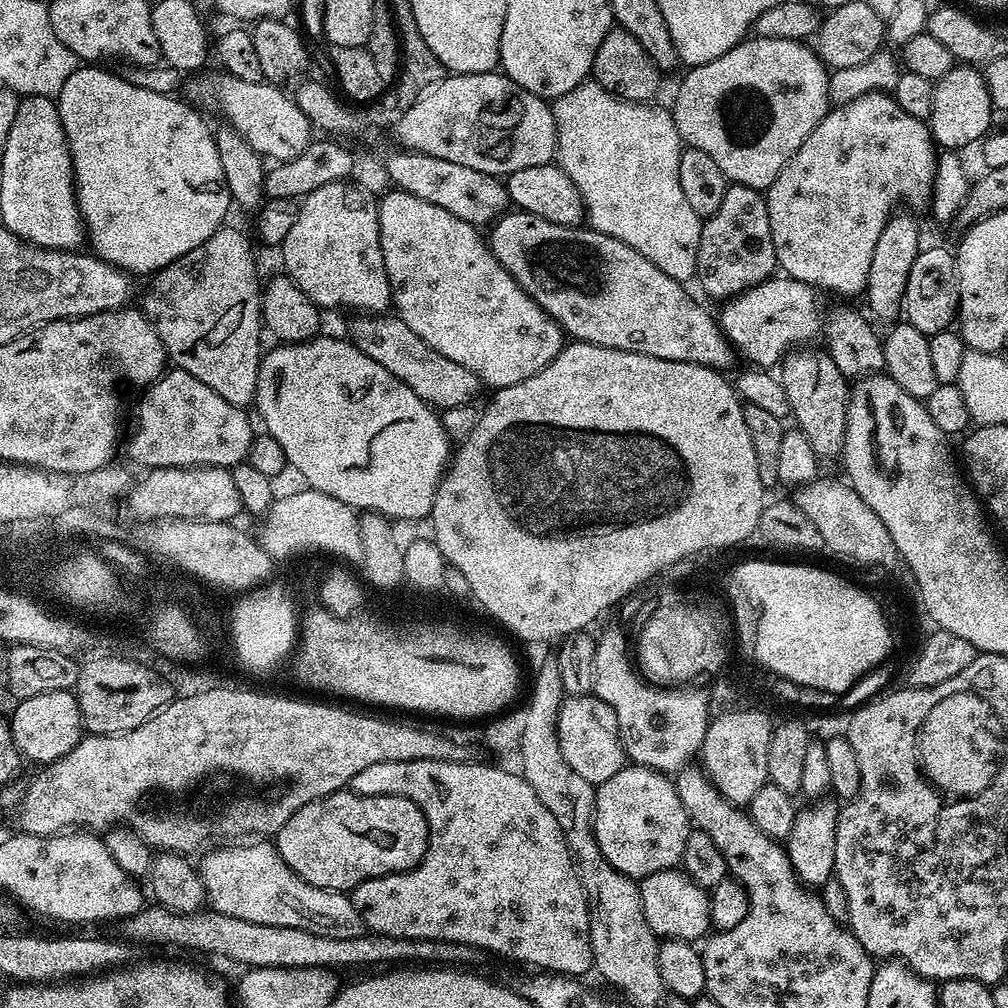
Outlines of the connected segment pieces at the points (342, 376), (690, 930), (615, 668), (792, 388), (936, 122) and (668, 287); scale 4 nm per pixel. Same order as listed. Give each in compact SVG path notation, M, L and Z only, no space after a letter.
M321 334L312 340L280 342L272 347L276 348L270 349L269 352L267 349L260 357L254 409L256 408L261 422L264 423L263 431L269 432L274 438L274 442L278 442L278 446L282 446L282 454L286 454L291 471L296 471L308 483L305 485L311 491L321 492L330 498L338 498L338 502L349 504L350 507L361 513L376 512L379 516L387 516L393 522L420 520L423 516L425 519L432 511L436 487L440 485L440 479L444 477L450 463L450 448L448 452L450 441L444 429L444 421L438 415L437 409L422 398L418 398L418 394L414 394L414 390L410 390L410 386L406 386L406 382L398 382L398 378L394 378L394 374L390 374L390 370L386 370L386 366L378 366L378 362L374 362L374 358L362 354L362 350L356 347L351 339L335 340L332 336Z
M679 867L658 870L639 881L639 886L642 914L658 938L696 942L696 939L699 941L709 935L709 893L695 884Z
M608 628L596 636L594 650L594 678L592 692L606 706L614 710L618 718L620 741L624 747L625 757L631 763L640 764L643 768L652 768L656 772L675 774L689 763L691 756L699 753L702 742L706 738L706 730L710 723L708 712L708 693L697 686L657 686L648 683L640 675L633 657L630 655L630 640L624 637L620 628Z
M797 346L780 361L778 375L780 385L786 390L786 398L790 398L790 416L795 427L799 428L806 438L810 438L810 446L814 446L814 454L821 461L828 462L831 456L839 457L844 451L844 430L846 428L846 410L848 409L848 393L850 391L849 381L834 366L834 358L828 356L827 351L816 346Z
M954 66L941 80L935 81L935 86L934 110L930 110L926 121L933 141L945 150L983 140L993 127L992 116L994 117L983 71L976 66Z
M519 210L505 211L490 229L492 233L486 236L488 247L500 265L573 341L630 350L654 358L666 358L670 362L701 364L717 370L728 370L731 366L734 349L713 315L711 318L698 301L688 297L684 289L687 287L681 281L662 274L654 262L642 258L642 254L626 246L626 242L618 242L618 238L595 232L587 226L546 222L546 218Z

